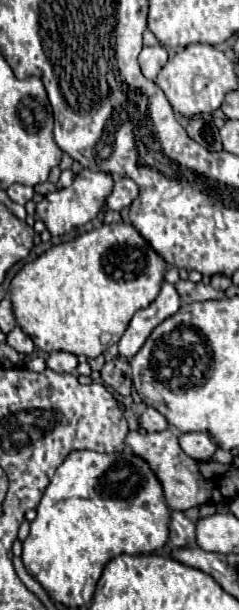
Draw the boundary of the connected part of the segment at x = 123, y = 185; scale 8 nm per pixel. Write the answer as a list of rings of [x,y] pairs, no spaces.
[[[115,177],[115,187],[111,195],[107,197],[107,207],[113,211],[121,211],[123,207],[129,207],[137,199],[137,185],[129,177]]]

